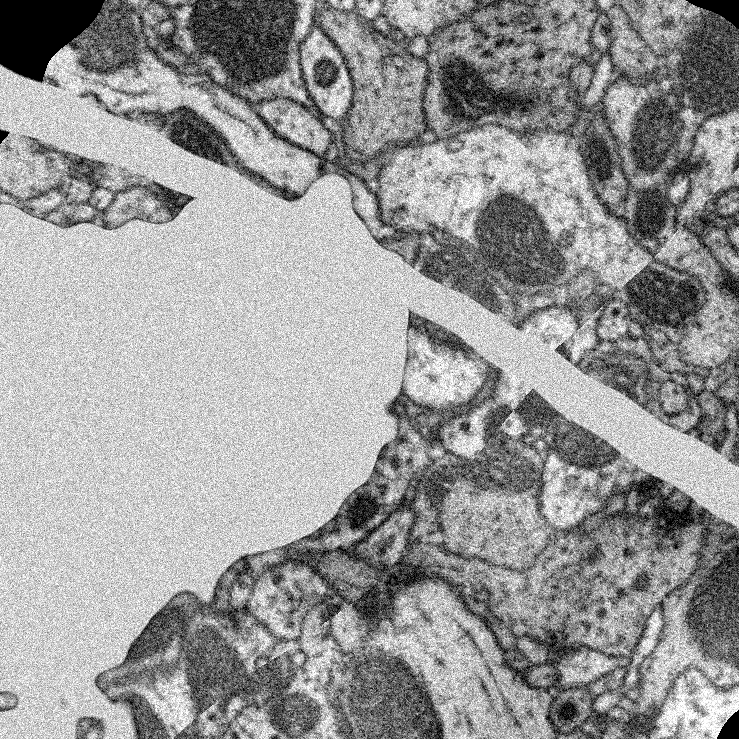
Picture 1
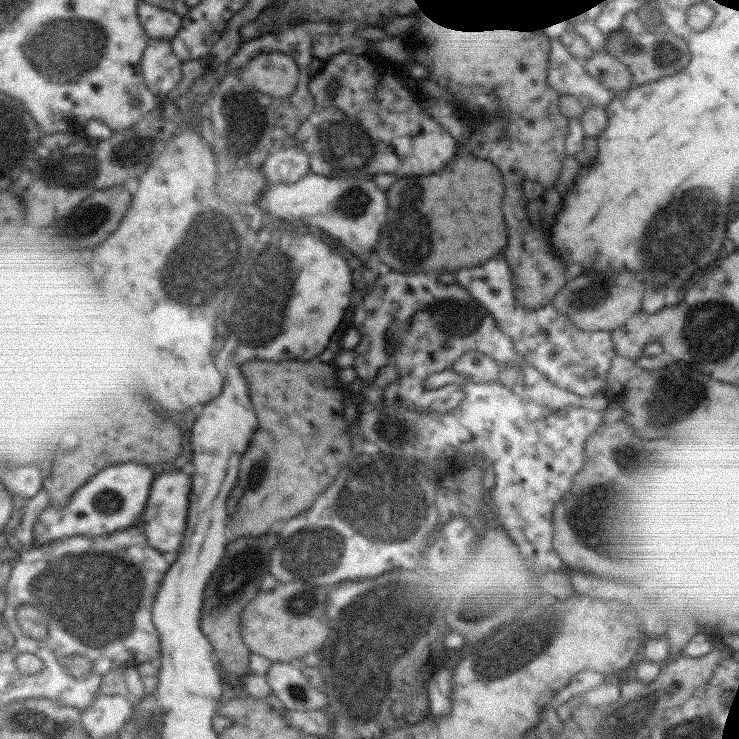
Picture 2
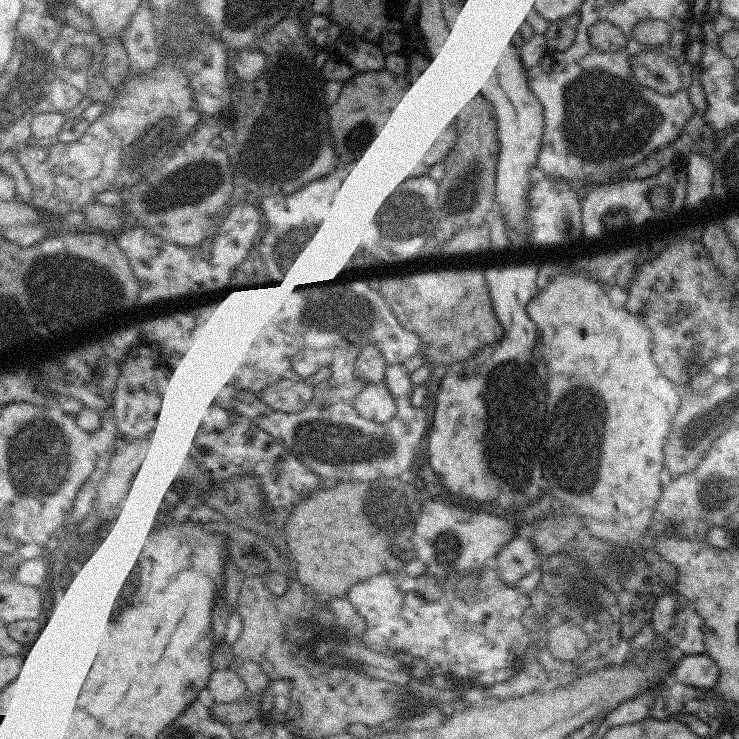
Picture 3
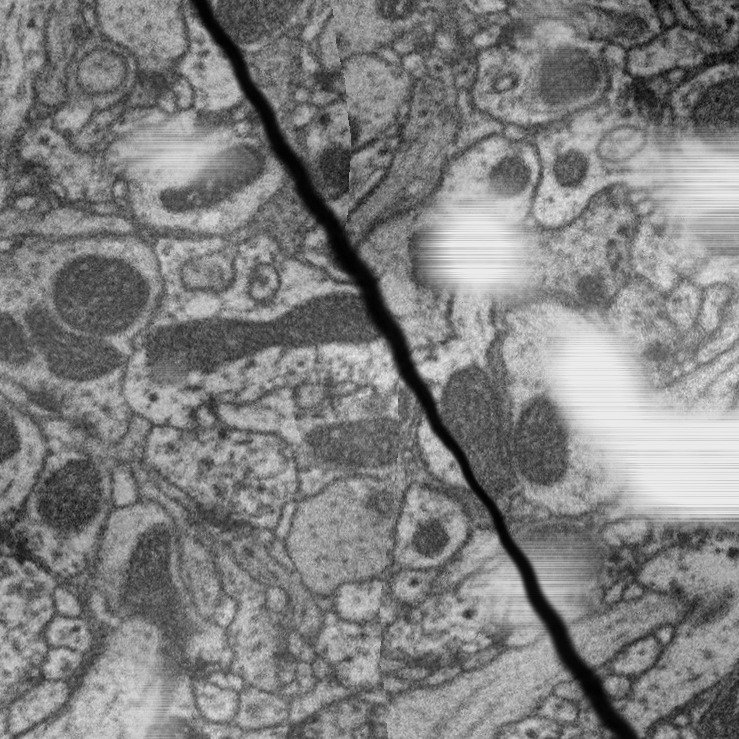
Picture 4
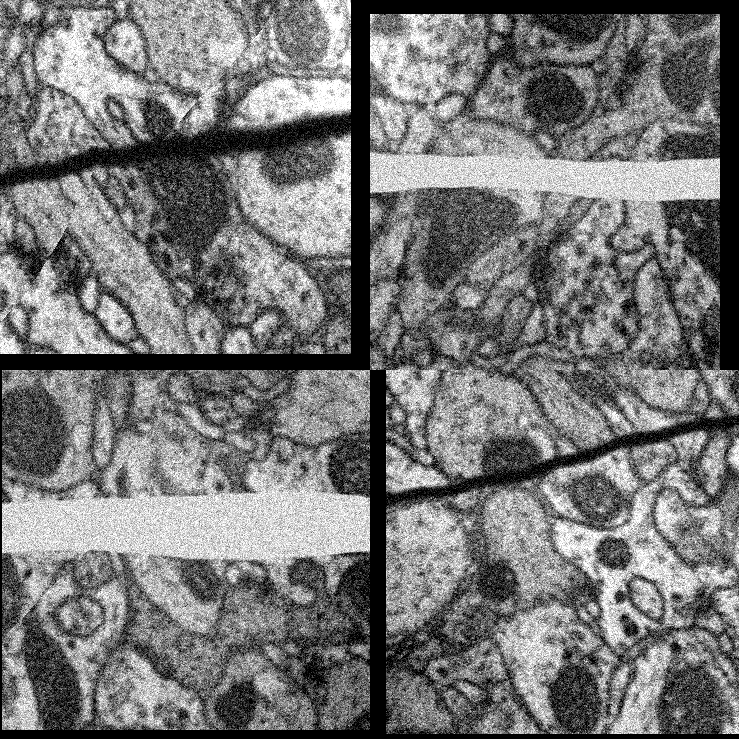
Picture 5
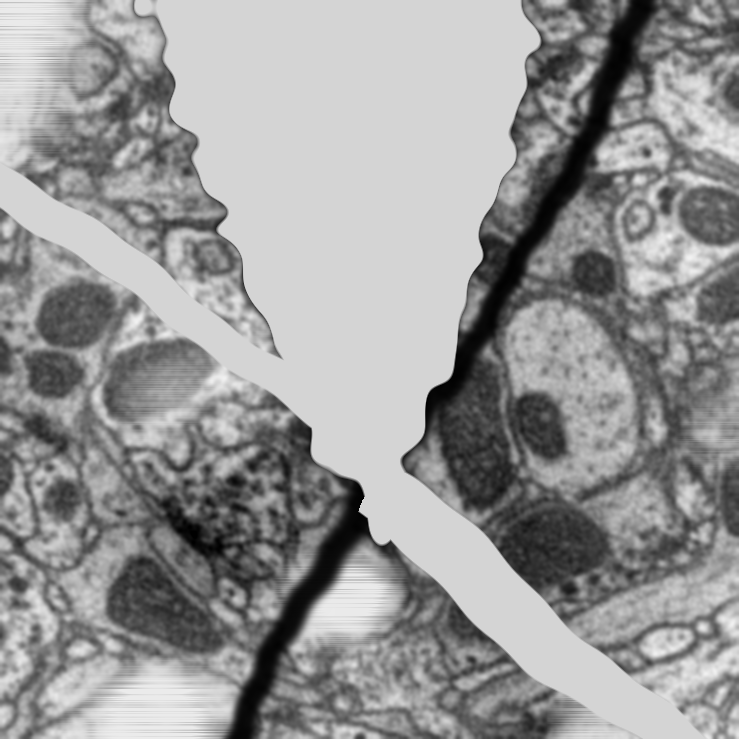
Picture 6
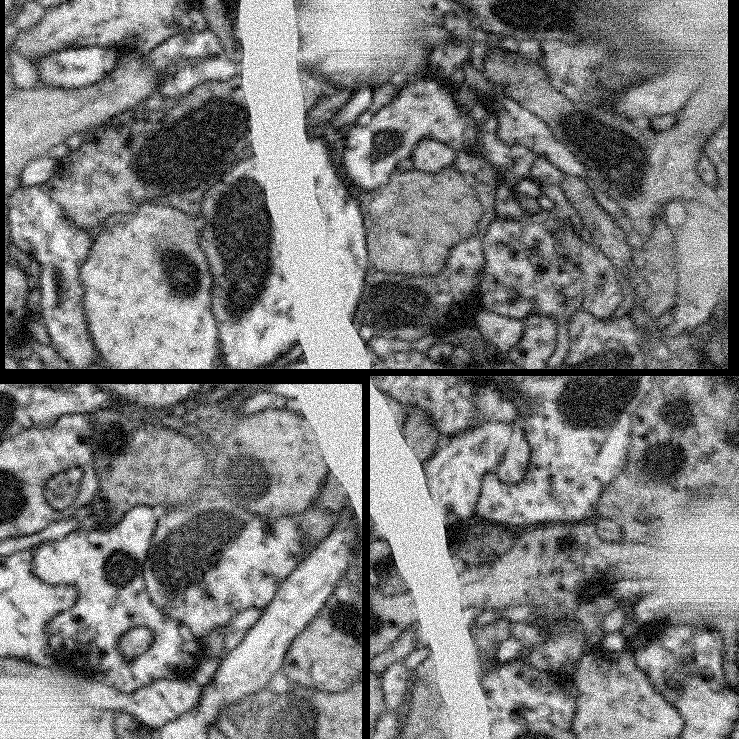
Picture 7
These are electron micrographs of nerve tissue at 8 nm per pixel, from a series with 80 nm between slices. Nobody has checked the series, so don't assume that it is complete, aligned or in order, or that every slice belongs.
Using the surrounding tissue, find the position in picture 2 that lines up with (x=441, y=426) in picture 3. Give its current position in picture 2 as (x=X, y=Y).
(x=337, y=308)

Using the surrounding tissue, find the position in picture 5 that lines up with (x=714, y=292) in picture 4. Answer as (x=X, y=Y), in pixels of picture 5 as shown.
(x=516, y=700)

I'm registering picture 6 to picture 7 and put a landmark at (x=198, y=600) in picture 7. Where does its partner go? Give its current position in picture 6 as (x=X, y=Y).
(x=538, y=141)

